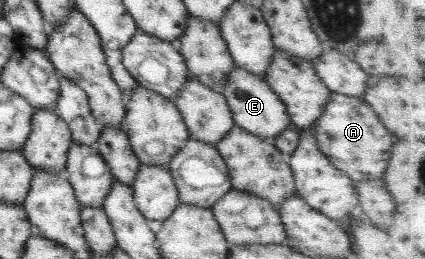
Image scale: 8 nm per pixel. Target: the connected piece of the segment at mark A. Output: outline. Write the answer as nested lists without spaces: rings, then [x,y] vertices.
[[[330,92],[324,115],[316,121],[313,131],[319,150],[354,183],[383,178],[394,137],[363,99]]]

